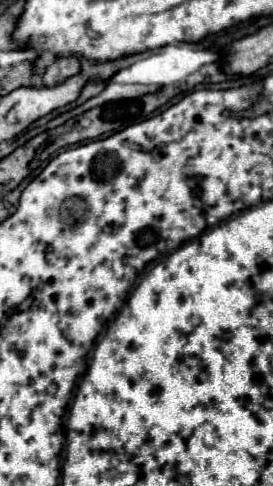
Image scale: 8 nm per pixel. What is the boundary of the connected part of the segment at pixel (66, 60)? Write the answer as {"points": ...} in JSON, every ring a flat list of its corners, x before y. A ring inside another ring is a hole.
{"points":[[60,57,60,59,54,59,52,65,46,69,46,73,42,77,42,85,54,87,78,73,80,73,80,61,76,57]]}

